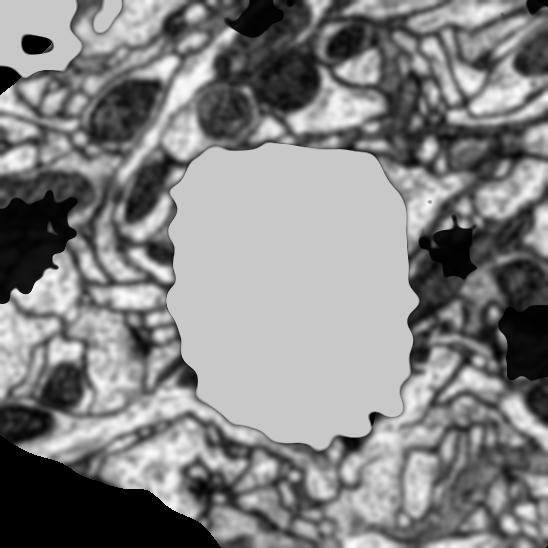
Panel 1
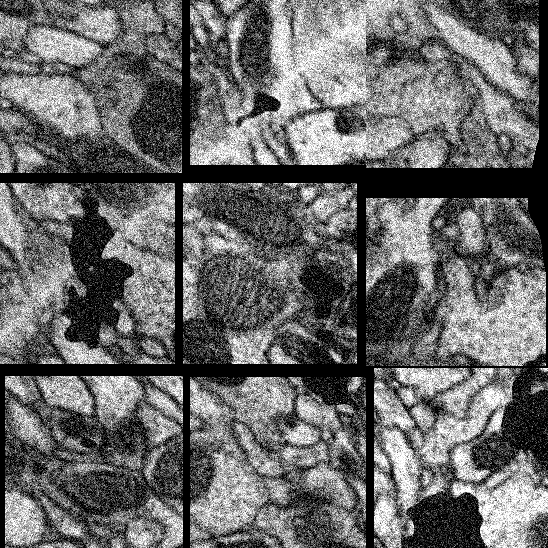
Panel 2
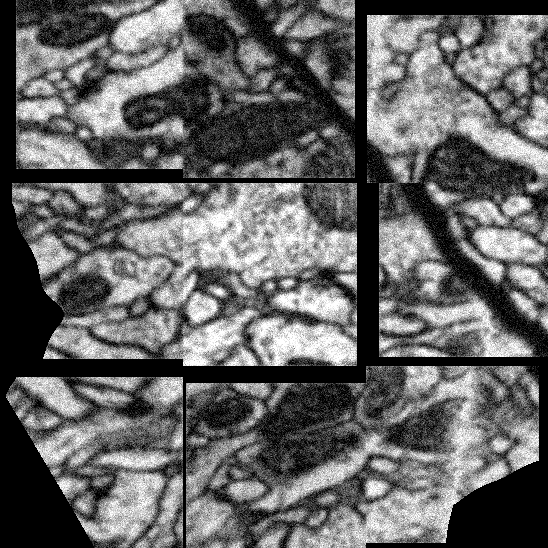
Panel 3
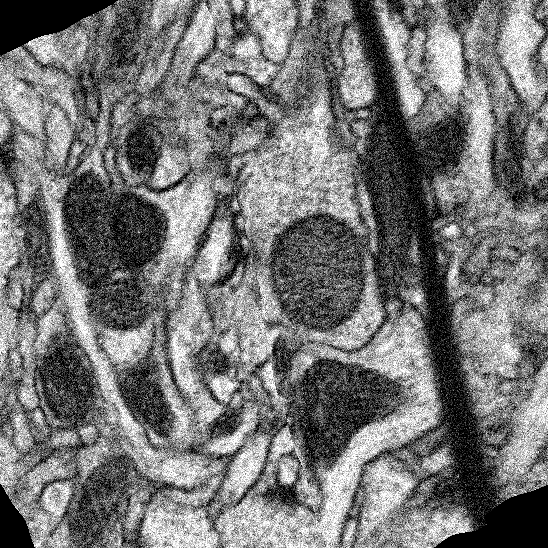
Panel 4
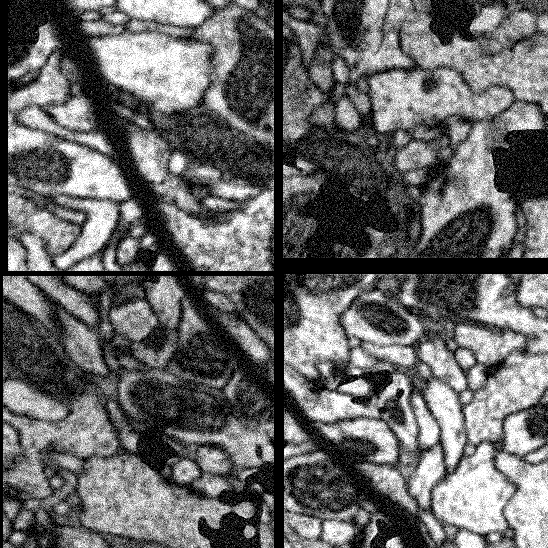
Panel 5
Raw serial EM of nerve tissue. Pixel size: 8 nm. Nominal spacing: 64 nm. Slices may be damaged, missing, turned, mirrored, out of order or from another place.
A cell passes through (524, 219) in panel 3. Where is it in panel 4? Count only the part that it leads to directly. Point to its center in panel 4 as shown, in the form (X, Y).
(265, 485)

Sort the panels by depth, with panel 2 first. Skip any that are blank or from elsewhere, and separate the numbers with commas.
2, 5, 1, 4, 3

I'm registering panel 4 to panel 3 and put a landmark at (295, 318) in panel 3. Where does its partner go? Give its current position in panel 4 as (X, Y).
(202, 229)

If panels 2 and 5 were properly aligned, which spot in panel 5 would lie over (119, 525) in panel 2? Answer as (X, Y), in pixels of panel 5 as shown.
(191, 442)

